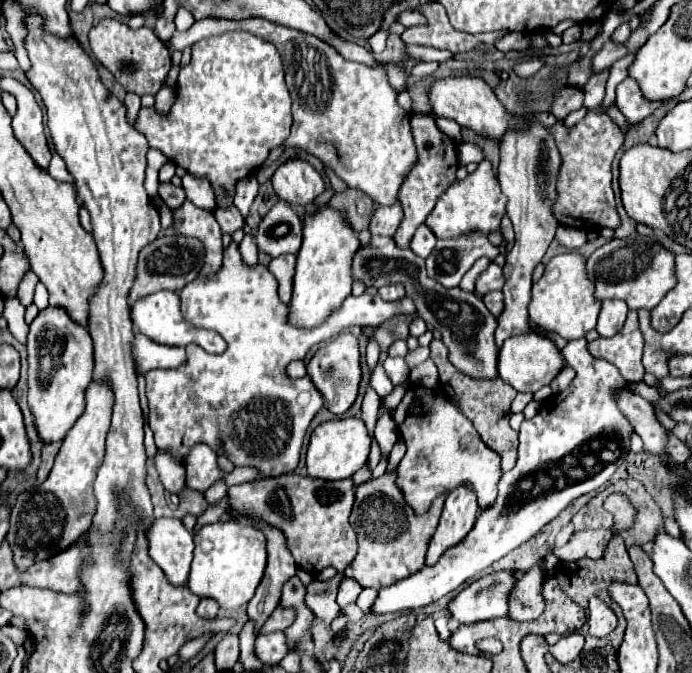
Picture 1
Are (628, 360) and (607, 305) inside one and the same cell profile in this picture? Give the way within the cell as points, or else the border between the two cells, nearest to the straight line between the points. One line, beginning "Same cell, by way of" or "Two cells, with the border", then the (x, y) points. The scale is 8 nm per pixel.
Two cells, with the border (600, 337), (615, 336), (622, 329), (622, 326), (625, 324), (627, 313), (629, 312), (629, 310)

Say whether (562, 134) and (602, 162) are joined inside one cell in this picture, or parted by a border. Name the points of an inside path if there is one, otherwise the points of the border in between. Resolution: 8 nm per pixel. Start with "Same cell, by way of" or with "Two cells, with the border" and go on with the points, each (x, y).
Same cell, by way of (578, 155)

